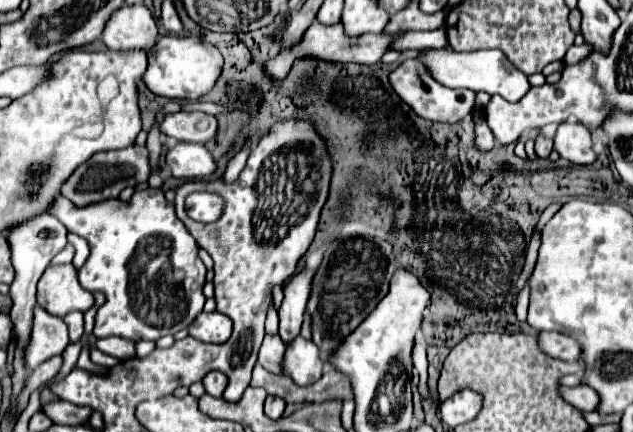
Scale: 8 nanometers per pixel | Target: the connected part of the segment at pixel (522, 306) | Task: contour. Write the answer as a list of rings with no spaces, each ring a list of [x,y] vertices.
[[[528,280],[523,288],[523,291],[521,291],[519,295],[519,299],[517,299],[517,307],[515,307],[515,311],[517,311],[517,317],[519,317],[519,321],[521,321],[521,323],[523,323],[523,321],[526,321],[527,318],[529,296],[530,284]]]

